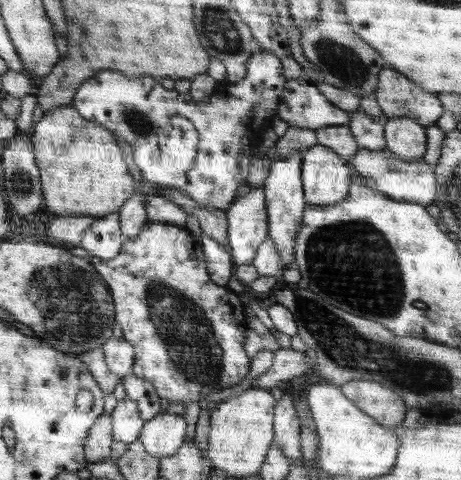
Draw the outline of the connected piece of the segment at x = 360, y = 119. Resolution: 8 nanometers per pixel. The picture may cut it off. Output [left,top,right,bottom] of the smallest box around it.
[349,110,387,150]

